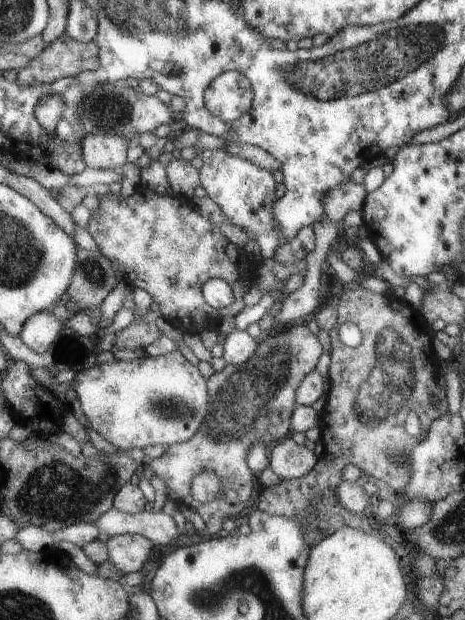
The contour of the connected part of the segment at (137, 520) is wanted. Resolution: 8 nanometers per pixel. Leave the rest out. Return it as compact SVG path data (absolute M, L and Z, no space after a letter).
M113 508L103 514L96 524L103 534L110 537L125 534L142 535L156 545L167 546L181 534L175 518L172 517L162 511L153 513L145 510L131 515Z

